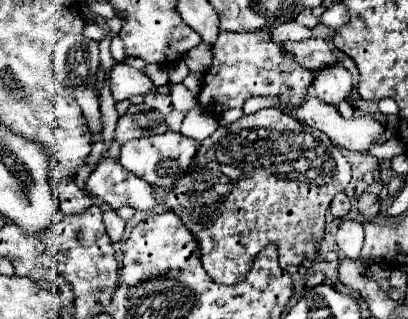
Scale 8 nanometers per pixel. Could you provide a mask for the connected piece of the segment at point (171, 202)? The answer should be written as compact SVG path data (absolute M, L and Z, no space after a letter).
M266 108L266 110L258 110L254 114L248 114L248 116L242 116L240 120L228 124L228 126L220 126L212 136L208 136L206 140L200 142L200 148L198 148L198 156L194 160L194 164L186 170L186 174L176 182L174 190L164 198L166 206L170 210L174 210L182 222L190 228L190 232L196 234L198 242L200 242L200 256L202 256L202 264L208 272L208 276L218 282L218 284L238 284L240 280L244 280L252 268L252 260L256 258L256 254L266 246L266 244L280 244L282 240L286 242L292 242L298 234L302 234L302 254L304 256L310 256L312 250L304 250L308 248L310 240L312 238L322 238L322 232L324 232L324 214L332 202L332 198L342 192L346 188L346 184L350 182L350 164L346 160L346 156L338 150L338 146L332 144L332 140L324 134L324 132L318 132L298 120L294 120L292 116L286 116L282 110L276 110L276 108Z

